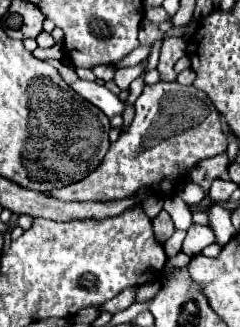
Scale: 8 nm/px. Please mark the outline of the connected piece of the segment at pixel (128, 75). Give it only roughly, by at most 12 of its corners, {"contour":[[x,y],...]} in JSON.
{"contour":[[140,63],[116,69],[114,81],[126,91],[144,73]]}

